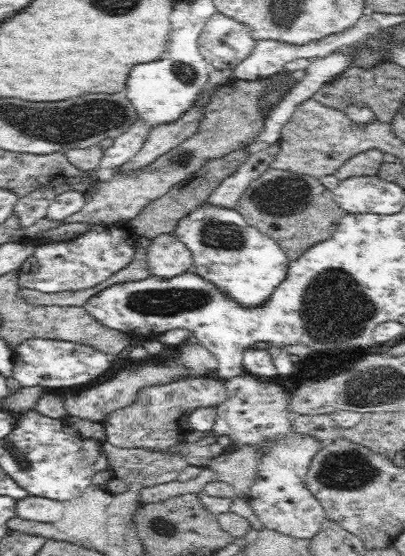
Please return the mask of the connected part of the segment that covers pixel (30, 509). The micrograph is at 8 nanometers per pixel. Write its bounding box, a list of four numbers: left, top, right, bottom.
[17,496,64,524]

